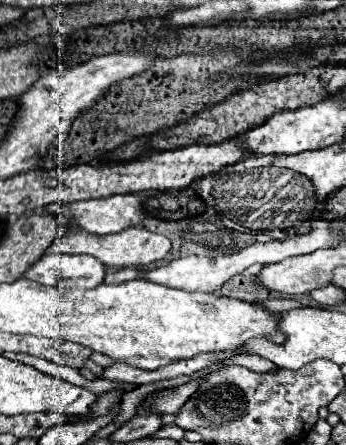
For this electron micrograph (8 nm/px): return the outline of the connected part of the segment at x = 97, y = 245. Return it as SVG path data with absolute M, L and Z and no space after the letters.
M127 228L119 234L107 234L107 236L99 236L99 234L91 234L91 232L69 232L63 234L59 238L55 238L51 242L51 246L47 248L47 254L91 254L95 258L99 258L105 266L115 266L115 268L125 268L125 266L145 266L151 262L161 260L171 248L171 242L155 232L149 232L145 228Z

